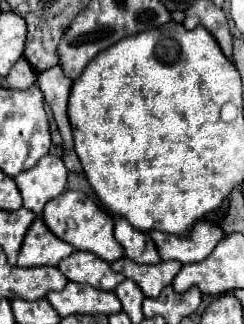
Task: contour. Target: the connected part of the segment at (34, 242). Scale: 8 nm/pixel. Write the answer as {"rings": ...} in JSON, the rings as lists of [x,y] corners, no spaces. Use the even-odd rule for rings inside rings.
{"rings":[[[37,218],[23,240],[17,266],[21,266],[21,268],[57,266],[59,260],[63,260],[71,252],[73,252],[71,244],[57,240],[57,236],[53,236],[49,232],[49,228],[45,228],[45,222],[41,218]]]}

